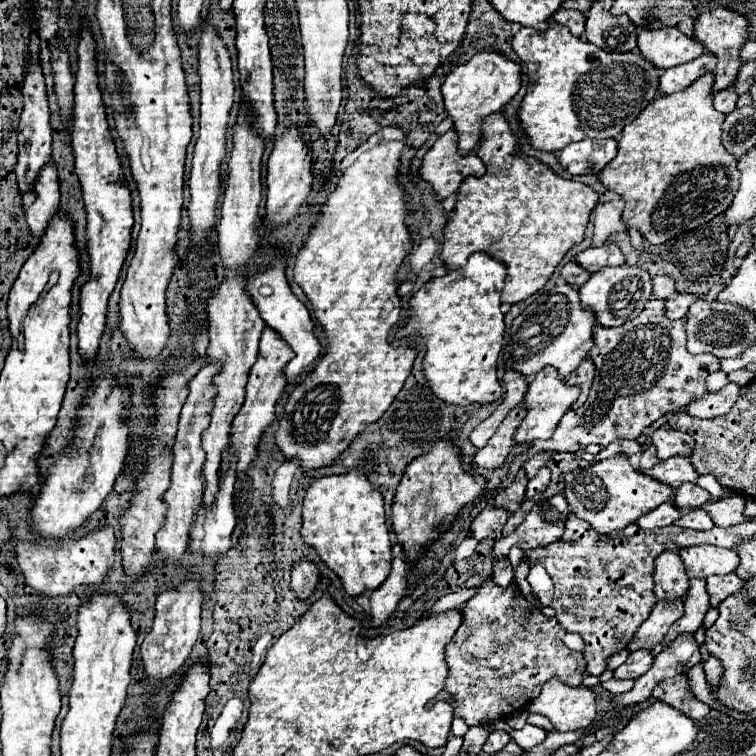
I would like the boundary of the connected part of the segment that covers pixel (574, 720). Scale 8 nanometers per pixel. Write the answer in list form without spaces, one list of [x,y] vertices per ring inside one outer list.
[[[554,677],[554,679],[544,683],[542,693],[528,705],[528,711],[546,715],[552,721],[554,729],[558,729],[558,731],[586,729],[596,717],[596,693],[592,689],[588,689],[588,687],[564,685],[558,677]]]

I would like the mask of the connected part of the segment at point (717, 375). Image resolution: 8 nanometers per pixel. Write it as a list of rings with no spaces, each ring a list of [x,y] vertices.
[[[714,371],[714,373],[710,373],[708,379],[706,379],[706,387],[708,387],[710,393],[720,391],[726,383],[728,383],[728,377],[726,377],[724,371]]]

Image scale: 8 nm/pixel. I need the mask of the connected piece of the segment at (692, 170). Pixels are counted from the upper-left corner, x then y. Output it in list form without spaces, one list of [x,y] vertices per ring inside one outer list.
[[[704,73],[702,77],[698,77],[698,79],[694,81],[694,85],[688,85],[688,89],[684,89],[684,91],[678,91],[678,93],[672,93],[672,95],[658,95],[658,97],[654,99],[654,103],[650,103],[632,123],[628,123],[628,125],[622,129],[620,139],[618,139],[618,155],[616,155],[616,157],[602,169],[602,173],[600,173],[602,183],[604,183],[608,189],[616,191],[616,193],[626,201],[626,207],[624,207],[624,213],[622,213],[624,225],[626,225],[626,227],[636,227],[636,229],[638,229],[650,243],[654,243],[654,245],[660,245],[660,243],[676,237],[676,235],[682,233],[682,231],[690,231],[690,229],[694,229],[694,227],[700,227],[700,225],[712,221],[716,215],[724,213],[724,211],[730,207],[730,201],[734,199],[734,193],[738,191],[738,185],[740,185],[738,159],[736,159],[732,153],[728,153],[728,151],[724,149],[724,145],[722,145],[722,129],[720,129],[720,125],[722,125],[722,121],[724,121],[724,115],[718,113],[718,111],[714,109],[714,105],[712,105],[712,85],[714,85],[714,73]]]

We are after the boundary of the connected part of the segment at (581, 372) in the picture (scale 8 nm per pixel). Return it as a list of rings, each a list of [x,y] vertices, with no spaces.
[[[584,359],[584,361],[578,365],[578,369],[572,371],[572,375],[566,379],[566,381],[570,381],[570,383],[578,383],[578,385],[582,387],[580,397],[578,397],[578,401],[574,401],[572,409],[578,409],[578,407],[586,401],[588,391],[590,391],[590,387],[592,387],[594,371],[596,371],[596,369],[594,369],[594,361],[592,361],[592,359]]]

